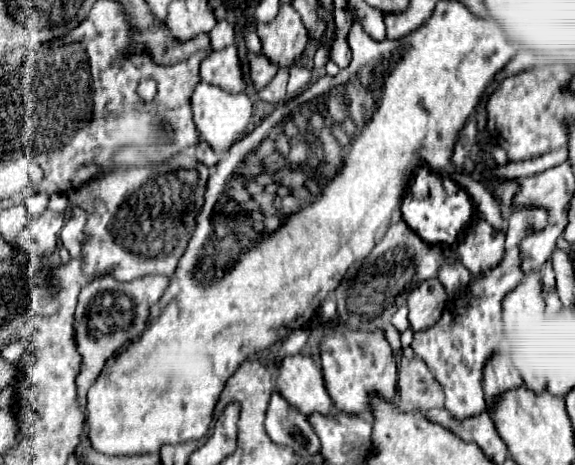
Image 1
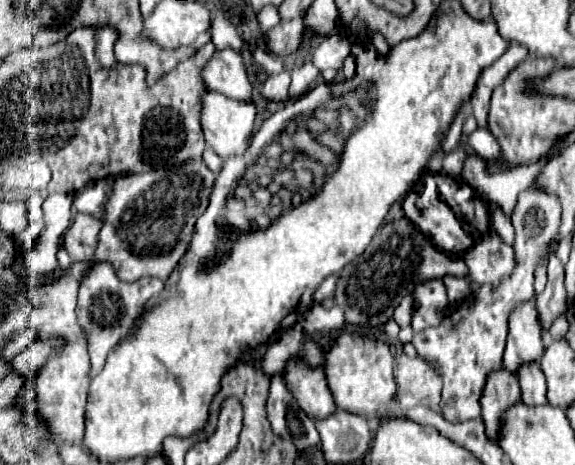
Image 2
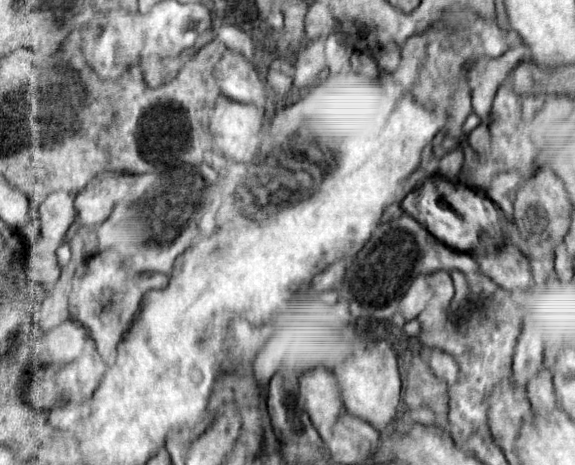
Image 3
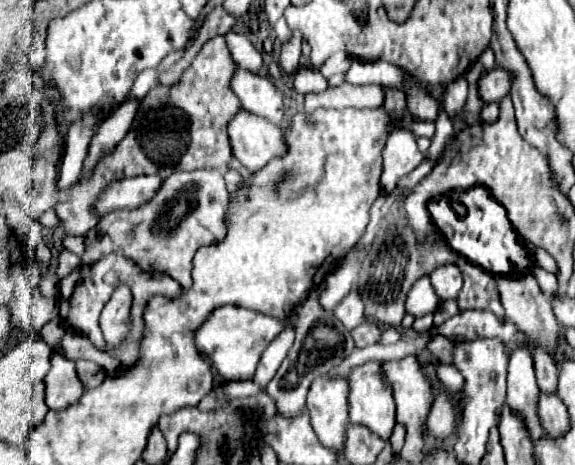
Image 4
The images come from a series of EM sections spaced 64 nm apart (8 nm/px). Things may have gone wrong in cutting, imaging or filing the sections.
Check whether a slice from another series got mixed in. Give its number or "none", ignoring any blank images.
none

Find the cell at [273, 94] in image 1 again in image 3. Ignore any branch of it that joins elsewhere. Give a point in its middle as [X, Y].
[280, 83]

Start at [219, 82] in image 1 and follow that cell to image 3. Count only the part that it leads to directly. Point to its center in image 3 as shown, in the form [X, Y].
[237, 79]

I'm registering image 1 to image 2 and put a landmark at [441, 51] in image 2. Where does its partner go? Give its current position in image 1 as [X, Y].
[442, 52]

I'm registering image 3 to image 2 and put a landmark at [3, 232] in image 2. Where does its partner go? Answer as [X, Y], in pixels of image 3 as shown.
[6, 228]

